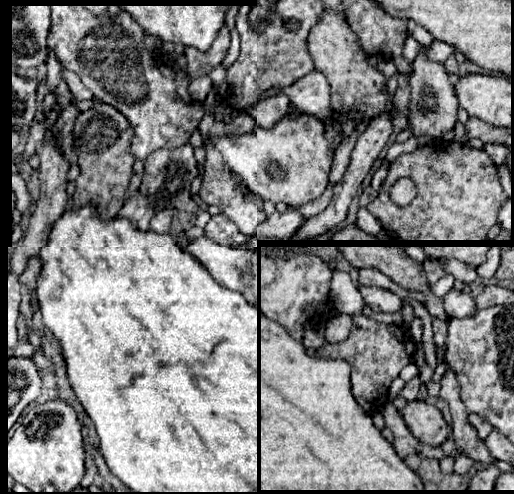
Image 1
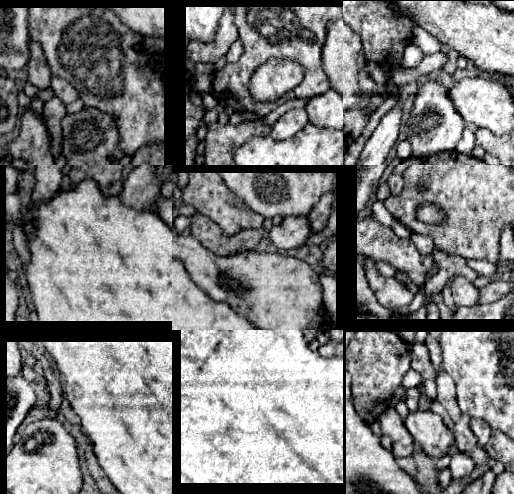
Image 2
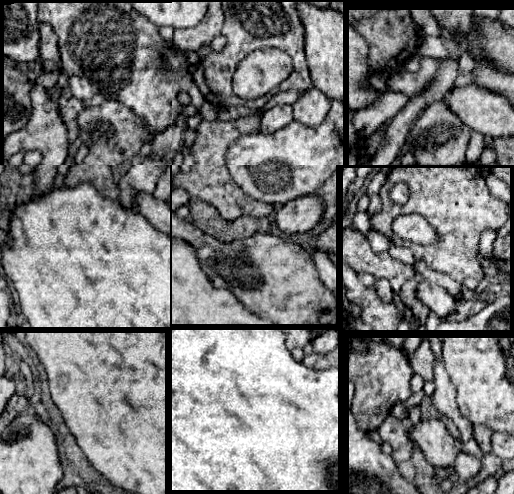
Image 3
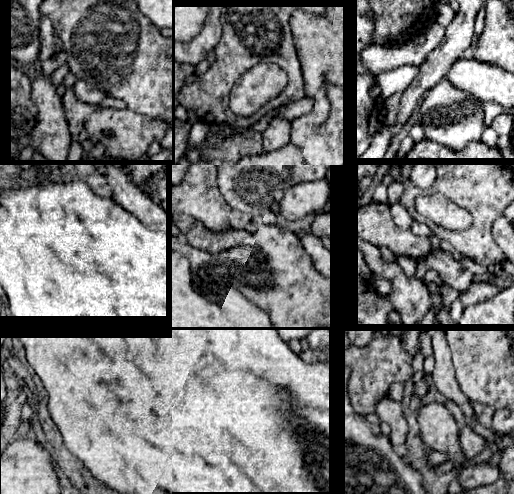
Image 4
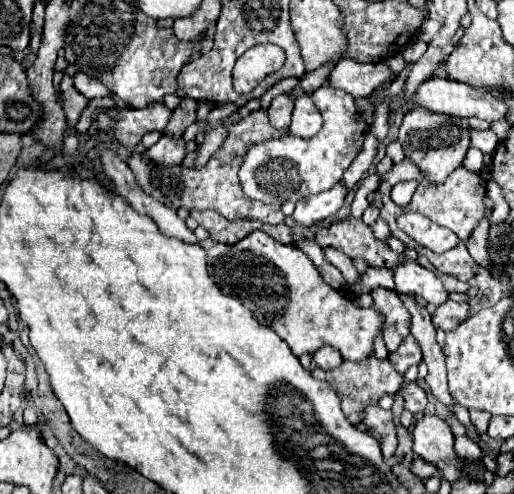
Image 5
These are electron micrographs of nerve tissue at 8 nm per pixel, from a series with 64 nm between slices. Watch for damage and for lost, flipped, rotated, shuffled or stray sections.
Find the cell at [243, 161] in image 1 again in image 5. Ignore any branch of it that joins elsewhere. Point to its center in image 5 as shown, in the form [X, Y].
[282, 170]

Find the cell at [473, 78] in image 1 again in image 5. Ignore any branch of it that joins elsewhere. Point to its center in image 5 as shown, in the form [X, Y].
[445, 96]

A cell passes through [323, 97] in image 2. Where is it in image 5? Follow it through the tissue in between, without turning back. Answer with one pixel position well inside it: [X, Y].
[306, 119]

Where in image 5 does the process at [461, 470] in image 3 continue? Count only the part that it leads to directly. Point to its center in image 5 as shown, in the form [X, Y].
[467, 449]

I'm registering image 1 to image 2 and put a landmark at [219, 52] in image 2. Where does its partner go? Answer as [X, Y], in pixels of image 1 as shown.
[216, 52]

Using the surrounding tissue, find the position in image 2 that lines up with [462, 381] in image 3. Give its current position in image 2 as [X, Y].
[459, 374]

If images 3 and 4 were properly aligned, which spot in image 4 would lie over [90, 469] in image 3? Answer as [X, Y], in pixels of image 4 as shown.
[92, 486]

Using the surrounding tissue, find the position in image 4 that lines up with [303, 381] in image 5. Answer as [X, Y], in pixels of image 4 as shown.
[294, 367]

